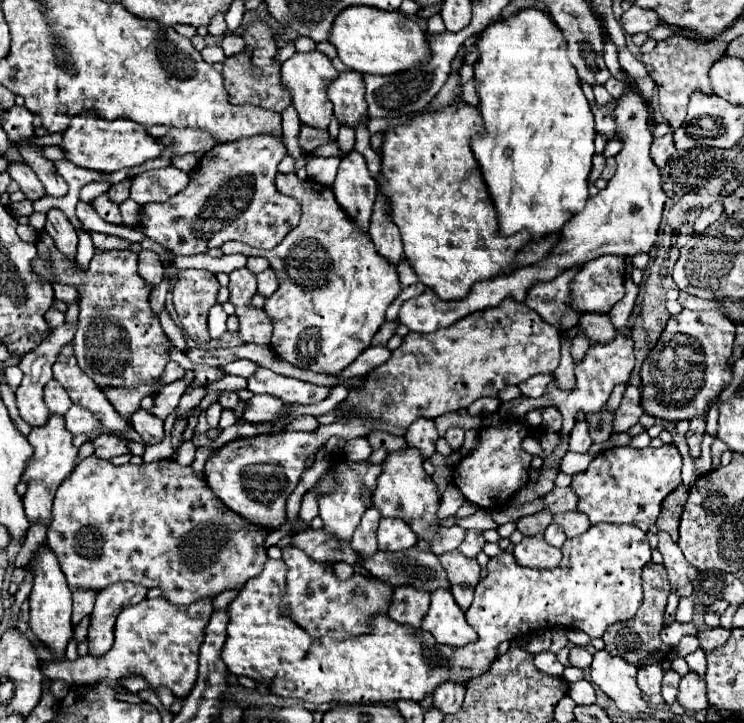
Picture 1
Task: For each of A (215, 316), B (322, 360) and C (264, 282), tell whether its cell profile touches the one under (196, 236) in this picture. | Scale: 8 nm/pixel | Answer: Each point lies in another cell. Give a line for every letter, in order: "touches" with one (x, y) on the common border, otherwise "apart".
A: apart
B: touches (300, 211)
C: apart

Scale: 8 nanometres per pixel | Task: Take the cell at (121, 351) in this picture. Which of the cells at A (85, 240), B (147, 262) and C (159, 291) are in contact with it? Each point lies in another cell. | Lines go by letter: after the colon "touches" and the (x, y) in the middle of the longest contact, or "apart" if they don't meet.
A: touches (88, 262)
B: touches (141, 275)
C: touches (151, 305)

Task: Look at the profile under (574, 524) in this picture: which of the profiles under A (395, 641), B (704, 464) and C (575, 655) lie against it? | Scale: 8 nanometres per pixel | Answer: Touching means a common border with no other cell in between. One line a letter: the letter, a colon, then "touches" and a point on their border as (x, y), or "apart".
A: touches (580, 534)
B: apart
C: apart

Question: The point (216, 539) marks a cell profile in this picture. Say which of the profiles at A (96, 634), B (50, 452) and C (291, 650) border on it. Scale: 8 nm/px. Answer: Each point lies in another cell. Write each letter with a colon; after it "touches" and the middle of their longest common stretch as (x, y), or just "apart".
A: touches (123, 581)
B: touches (55, 493)
C: touches (256, 575)

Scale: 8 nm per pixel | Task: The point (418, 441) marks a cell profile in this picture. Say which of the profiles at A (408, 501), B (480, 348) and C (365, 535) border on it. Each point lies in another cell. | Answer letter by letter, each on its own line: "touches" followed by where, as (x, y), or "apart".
A: touches (418, 449)
B: touches (418, 418)
C: apart

